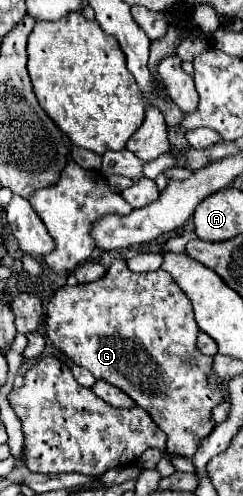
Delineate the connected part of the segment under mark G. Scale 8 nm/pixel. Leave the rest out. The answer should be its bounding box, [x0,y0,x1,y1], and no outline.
[48,258,226,458]

